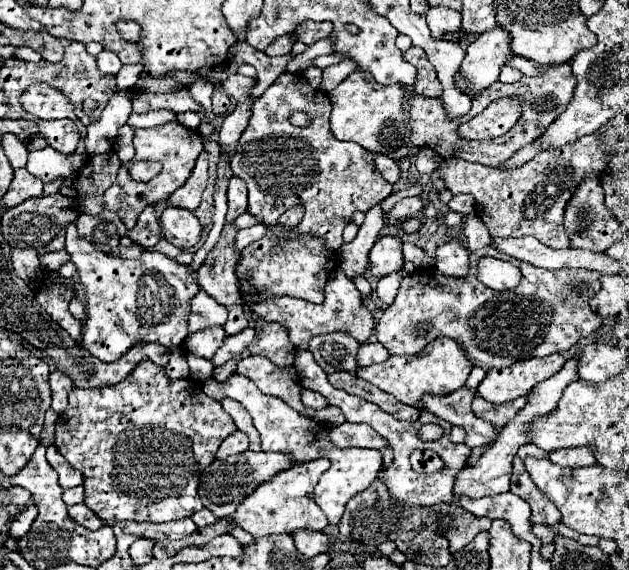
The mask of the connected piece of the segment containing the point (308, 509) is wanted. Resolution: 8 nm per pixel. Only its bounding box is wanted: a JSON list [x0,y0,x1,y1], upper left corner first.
[233,457,331,537]

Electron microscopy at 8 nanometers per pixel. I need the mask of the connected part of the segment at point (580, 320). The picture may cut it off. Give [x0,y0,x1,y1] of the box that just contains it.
[373,245,603,371]

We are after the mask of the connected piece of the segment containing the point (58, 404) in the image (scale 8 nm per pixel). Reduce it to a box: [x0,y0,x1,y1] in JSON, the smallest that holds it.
[49,371,73,415]

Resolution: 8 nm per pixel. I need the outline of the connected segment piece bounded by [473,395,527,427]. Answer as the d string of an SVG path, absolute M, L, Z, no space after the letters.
M475 395L473 399L473 413L497 427L505 425L507 421L511 421L519 409L523 409L527 403L527 397L517 397L513 401L507 401L505 405L493 405L489 401L485 401L481 395Z

